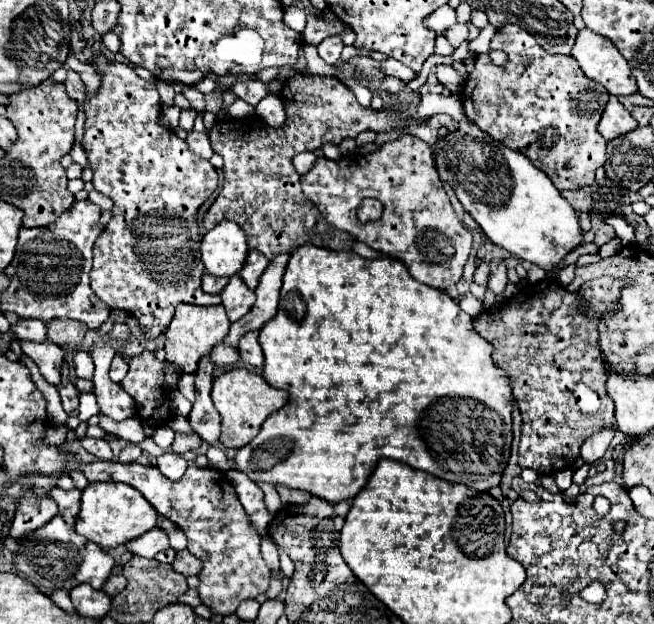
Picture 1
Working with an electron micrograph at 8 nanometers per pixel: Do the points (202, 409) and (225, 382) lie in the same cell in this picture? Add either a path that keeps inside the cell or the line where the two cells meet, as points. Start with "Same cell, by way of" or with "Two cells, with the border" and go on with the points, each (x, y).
Two cells, with the border (215, 375), (215, 379), (213, 380), (213, 385), (211, 388), (211, 398), (214, 407), (218, 410), (218, 413), (221, 417), (221, 431), (219, 441)

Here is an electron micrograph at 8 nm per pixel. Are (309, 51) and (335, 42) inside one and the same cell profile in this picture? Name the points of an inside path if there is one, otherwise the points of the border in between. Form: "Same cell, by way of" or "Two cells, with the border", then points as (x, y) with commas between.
Two cells, with the border (317, 46), (317, 50), (320, 54), (320, 57), (324, 59), (326, 63), (329, 63), (330, 65), (335, 65)

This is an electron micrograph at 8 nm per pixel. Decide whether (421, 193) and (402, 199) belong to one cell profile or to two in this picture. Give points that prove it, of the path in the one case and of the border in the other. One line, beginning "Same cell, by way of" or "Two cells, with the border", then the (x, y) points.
Same cell, by way of (411, 195)

